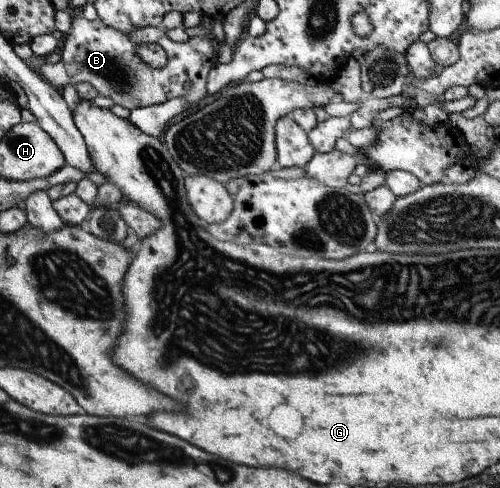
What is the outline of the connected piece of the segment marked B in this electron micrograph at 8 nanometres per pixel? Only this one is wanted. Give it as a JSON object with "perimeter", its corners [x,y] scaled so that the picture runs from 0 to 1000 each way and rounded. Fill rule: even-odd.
{"perimeter":[[[156,35],[142,43],[142,64],[126,76],[126,92],[120,92],[124,113],[116,115],[114,125],[96,121],[84,129],[76,137],[76,154],[118,186],[136,172],[180,172],[192,180],[196,195],[218,199],[228,213],[258,225],[318,213],[350,199],[370,199],[378,215],[394,213],[414,195],[410,166],[418,141],[434,129],[432,96],[424,74],[388,74],[370,86],[348,86],[320,55],[288,53],[246,70],[220,57],[200,37],[180,43]],[[282,88],[310,88],[326,96],[334,121],[330,135],[304,141],[284,129],[270,107],[270,92]]]}

